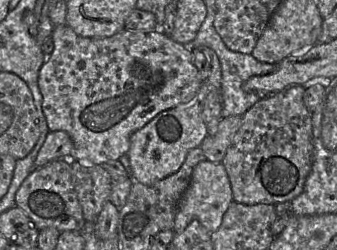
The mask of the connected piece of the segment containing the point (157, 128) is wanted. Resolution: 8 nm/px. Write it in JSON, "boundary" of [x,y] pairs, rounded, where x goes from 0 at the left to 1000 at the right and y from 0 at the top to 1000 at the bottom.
{"boundary":[[[611,328],[596,340],[573,400],[472,452],[430,504],[392,536],[377,624],[395,724],[436,744],[460,736],[525,688],[558,608],[593,588],[599,564],[617,540],[602,476],[602,436],[620,368],[623,340]]]}

